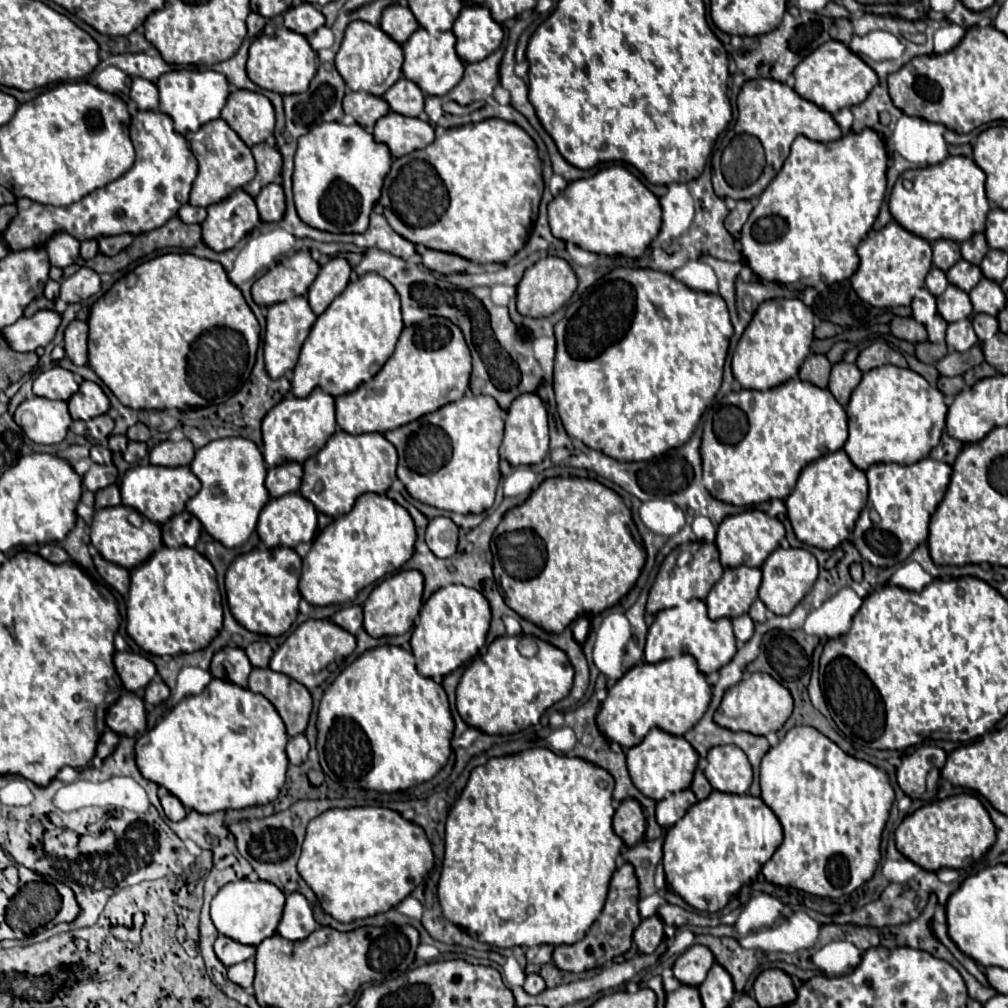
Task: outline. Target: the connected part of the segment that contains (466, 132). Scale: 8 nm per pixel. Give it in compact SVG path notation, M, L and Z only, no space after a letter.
M489 118L459 128L435 128L435 139L427 148L409 156L393 158L383 184L383 216L391 228L413 244L459 254L471 262L507 262L529 238L543 194L541 160L533 138L513 122Z

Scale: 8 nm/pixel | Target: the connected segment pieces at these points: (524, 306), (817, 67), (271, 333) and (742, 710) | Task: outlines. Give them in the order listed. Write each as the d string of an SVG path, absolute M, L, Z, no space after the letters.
M545 256L539 262L535 262L531 268L525 270L521 282L517 284L517 310L525 316L533 318L543 318L559 310L575 292L579 280L573 268L569 266L567 260L559 256Z
M829 40L813 50L799 66L793 70L795 76L795 92L805 100L811 100L819 108L835 114L845 106L855 106L867 98L871 88L877 84L877 74L857 56L847 50L843 42Z
M295 296L285 302L277 302L269 306L267 312L267 330L265 330L265 366L271 378L283 376L287 370L291 370L299 358L299 350L315 322L315 312L311 310L305 296Z
M759 672L759 674L753 674L749 680L743 680L741 684L725 692L721 706L715 712L715 722L733 732L745 730L751 734L767 736L769 732L777 732L785 724L785 720L791 716L791 712L793 712L791 692L781 682L771 678L771 674Z

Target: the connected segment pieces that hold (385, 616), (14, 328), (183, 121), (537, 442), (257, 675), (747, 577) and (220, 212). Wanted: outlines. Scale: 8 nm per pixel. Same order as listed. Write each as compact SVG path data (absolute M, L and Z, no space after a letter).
M399 570L385 578L381 584L377 584L369 594L367 602L363 604L365 612L363 626L373 638L405 634L407 630L411 630L415 618L419 616L421 600L423 600L423 574L419 574L419 570Z
M41 310L31 318L19 318L15 324L5 326L1 332L5 334L7 342L17 352L33 352L39 346L47 346L61 322L59 312Z
M171 70L163 74L157 80L157 88L161 94L161 106L159 110L171 116L175 130L179 134L195 132L203 124L219 118L221 108L225 106L225 100L229 96L229 82L221 72L215 70Z
M527 392L515 398L507 410L505 418L505 436L501 444L501 458L509 460L511 466L519 464L539 464L549 450L549 422L547 422L547 408L539 394Z
M253 668L249 690L263 694L275 706L289 736L305 732L311 714L311 694L303 684L269 668Z
M751 566L725 568L721 580L711 588L705 598L709 618L735 618L749 612L749 606L757 598L761 584L761 570Z
M235 190L225 200L207 208L207 218L201 224L203 240L215 252L233 248L247 232L261 224L255 200L245 190Z

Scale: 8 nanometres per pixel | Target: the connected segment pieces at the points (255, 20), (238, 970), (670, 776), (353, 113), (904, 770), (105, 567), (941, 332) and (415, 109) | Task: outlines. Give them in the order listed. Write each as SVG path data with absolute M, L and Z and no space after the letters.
M251 12L249 14L249 18L247 18L247 28L249 28L249 36L251 38L255 38L259 32L261 32L261 28L265 26L265 18L261 16L261 14L255 14L255 12Z
M249 958L245 962L233 964L227 968L229 970L229 980L241 988L251 988L253 986L253 978L255 978L255 960Z
M651 728L649 734L643 738L643 742L627 748L625 754L627 754L627 768L633 784L653 800L663 800L671 792L689 788L699 760L699 754L683 736L673 736L659 728Z
M347 90L343 98L343 110L345 116L349 116L357 124L361 124L367 132L371 132L375 122L389 112L389 106L381 96Z
M919 746L911 754L907 754L897 768L897 782L901 790L909 798L925 798L925 778L927 772L935 768L943 768L945 764L945 750L939 746Z
M97 554L93 560L95 560L95 568L101 574L101 578L107 584L111 584L119 594L127 596L127 590L129 590L129 570L119 566L119 564L107 562L101 554Z
M939 314L935 318L931 318L931 322L927 322L929 342L943 342L945 340L945 330L947 330L947 322Z
M399 78L383 96L391 110L403 116L421 116L423 114L423 100L425 94L421 92L421 88L411 82L409 78Z

